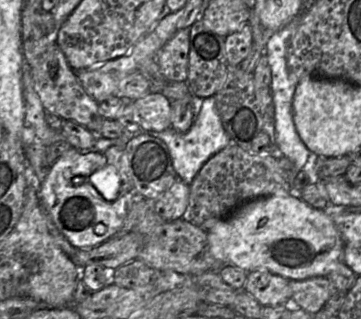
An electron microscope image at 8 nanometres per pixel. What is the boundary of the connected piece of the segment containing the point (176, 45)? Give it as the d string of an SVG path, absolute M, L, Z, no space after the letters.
M177 31L157 54L161 73L168 81L186 82L189 71L190 31Z

